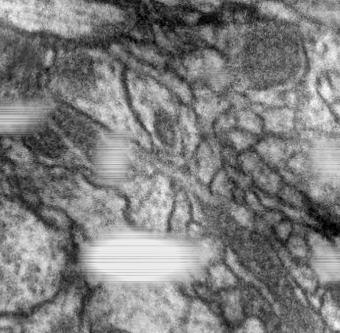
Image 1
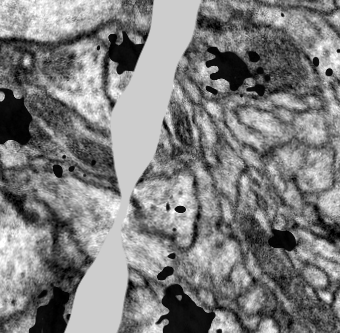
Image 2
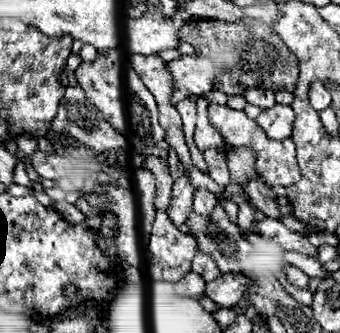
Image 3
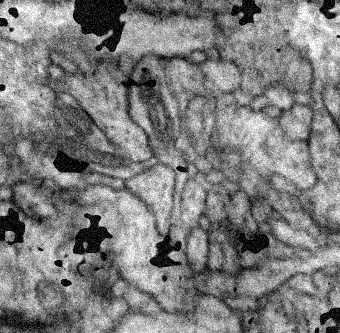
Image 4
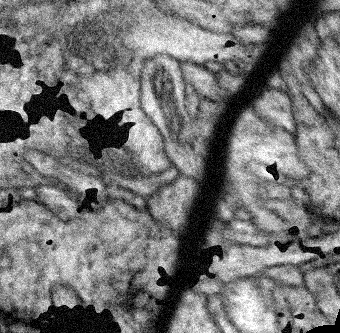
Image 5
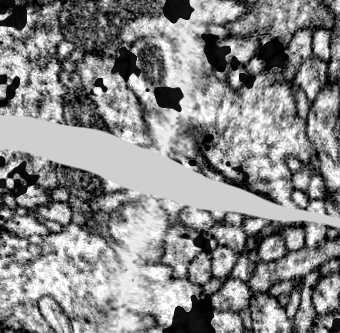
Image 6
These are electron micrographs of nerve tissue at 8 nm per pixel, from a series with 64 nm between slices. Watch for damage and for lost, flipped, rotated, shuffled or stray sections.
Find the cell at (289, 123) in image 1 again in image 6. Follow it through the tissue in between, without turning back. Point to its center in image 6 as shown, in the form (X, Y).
(312, 75)

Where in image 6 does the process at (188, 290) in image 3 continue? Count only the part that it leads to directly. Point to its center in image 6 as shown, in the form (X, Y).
(235, 296)

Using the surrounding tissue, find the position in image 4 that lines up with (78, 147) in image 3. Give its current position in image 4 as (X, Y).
(73, 148)

